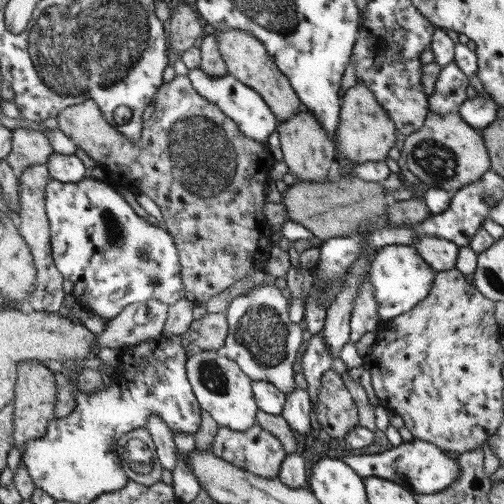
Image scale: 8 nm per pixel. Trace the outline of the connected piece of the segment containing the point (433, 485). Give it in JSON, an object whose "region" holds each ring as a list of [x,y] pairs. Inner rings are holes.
{"region":[[[412,438],[410,441],[402,441],[398,446],[391,447],[382,453],[342,455],[335,457],[348,465],[362,478],[375,476],[390,480],[406,489],[409,493],[419,495],[433,495],[441,490],[446,490],[453,485],[453,480],[459,476],[459,462],[445,455],[445,451],[435,445]]]}

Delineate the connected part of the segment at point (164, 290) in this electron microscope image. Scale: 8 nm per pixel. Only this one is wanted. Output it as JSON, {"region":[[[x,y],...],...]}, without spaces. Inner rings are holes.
{"region":[[[91,176],[68,183],[51,178],[46,186],[46,210],[55,265],[72,282],[75,302],[104,317],[105,328],[129,304],[155,298],[171,306],[186,298],[174,237],[141,218],[116,186]],[[143,248],[147,260],[141,258]]]}

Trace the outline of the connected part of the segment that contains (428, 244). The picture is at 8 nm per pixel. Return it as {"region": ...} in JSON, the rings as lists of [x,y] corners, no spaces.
{"region":[[[420,235],[409,246],[419,253],[419,257],[434,272],[449,271],[455,268],[458,247],[453,242],[435,236]]]}

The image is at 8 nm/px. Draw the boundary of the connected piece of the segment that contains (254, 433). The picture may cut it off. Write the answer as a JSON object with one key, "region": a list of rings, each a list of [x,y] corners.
{"region":[[[259,424],[245,432],[220,426],[217,440],[213,442],[213,452],[227,462],[235,464],[235,466],[269,480],[278,478],[282,471],[283,461],[288,457],[282,440],[279,440],[278,436],[275,436],[274,433]]]}

